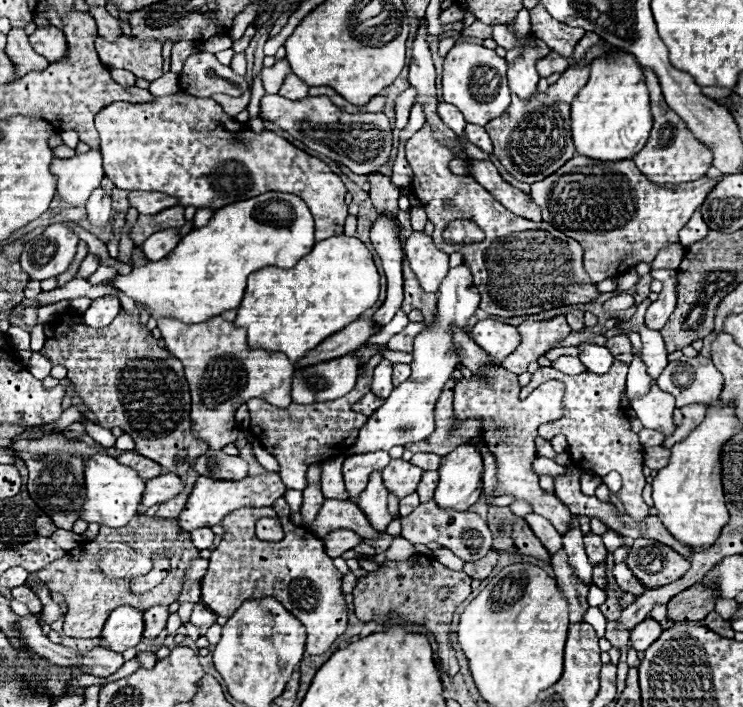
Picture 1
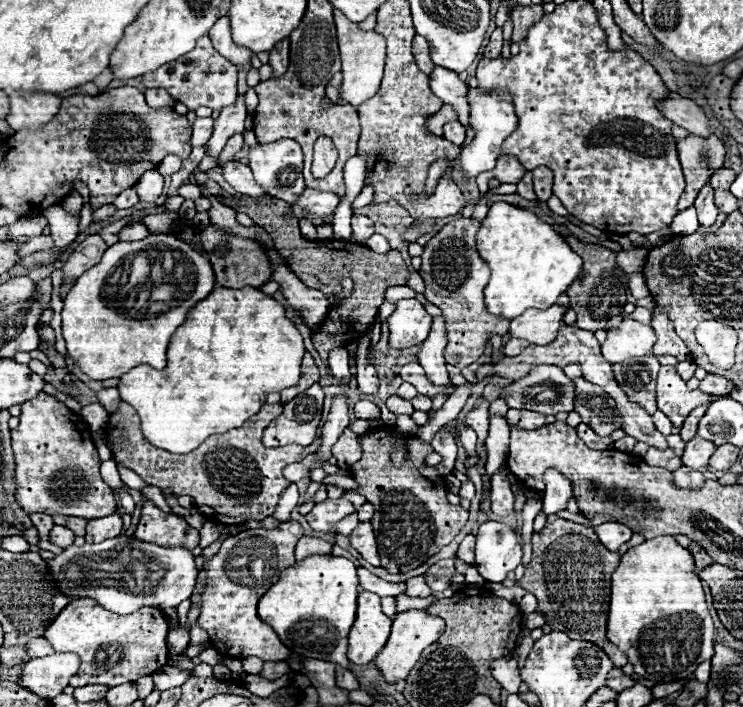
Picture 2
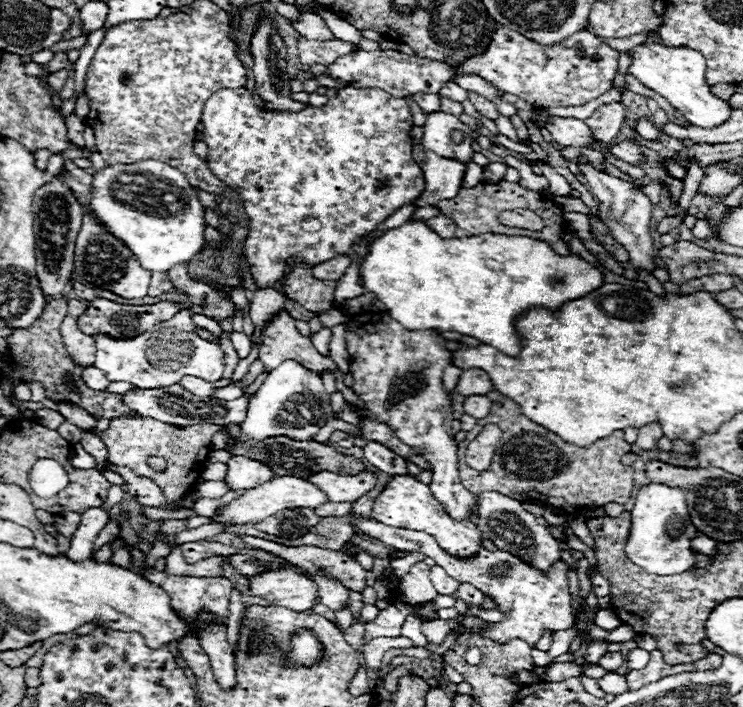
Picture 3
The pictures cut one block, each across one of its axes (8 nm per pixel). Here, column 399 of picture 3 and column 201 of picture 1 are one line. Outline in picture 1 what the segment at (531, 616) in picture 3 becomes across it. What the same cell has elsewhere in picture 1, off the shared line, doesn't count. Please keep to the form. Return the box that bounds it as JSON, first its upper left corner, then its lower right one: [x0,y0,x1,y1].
[192,528,214,550]

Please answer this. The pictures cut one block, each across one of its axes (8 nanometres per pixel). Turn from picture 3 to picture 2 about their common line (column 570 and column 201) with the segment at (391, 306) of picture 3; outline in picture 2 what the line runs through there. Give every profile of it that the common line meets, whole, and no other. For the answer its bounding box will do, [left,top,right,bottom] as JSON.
[62,234,214,380]

